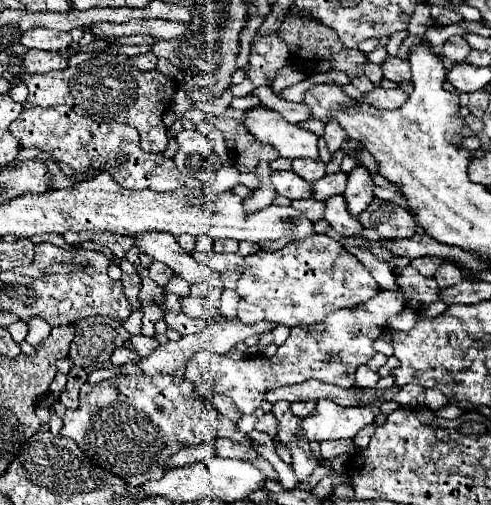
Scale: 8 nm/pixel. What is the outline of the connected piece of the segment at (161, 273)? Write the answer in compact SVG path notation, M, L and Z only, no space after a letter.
M151 262L151 266L149 266L149 276L153 278L153 282L155 282L157 286L163 288L163 286L171 280L171 270L165 268L161 262Z

